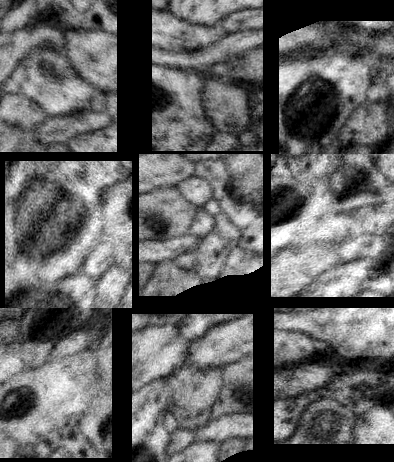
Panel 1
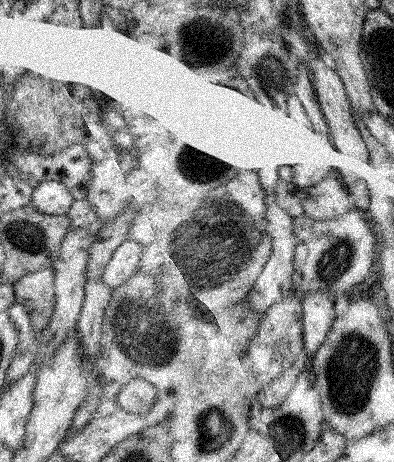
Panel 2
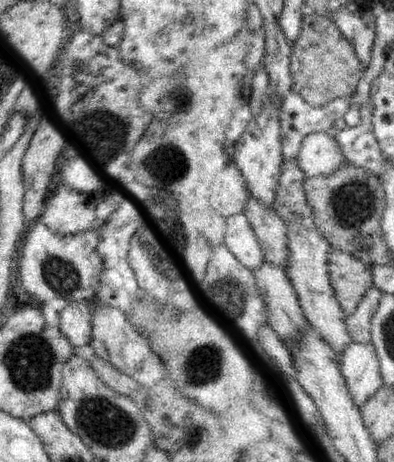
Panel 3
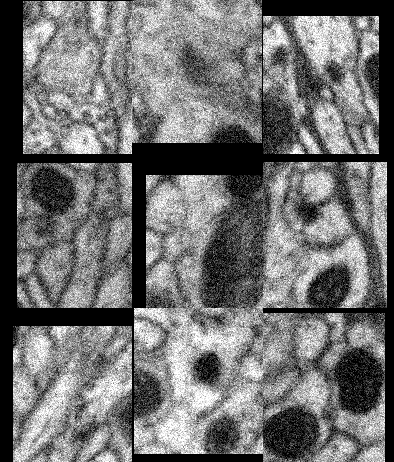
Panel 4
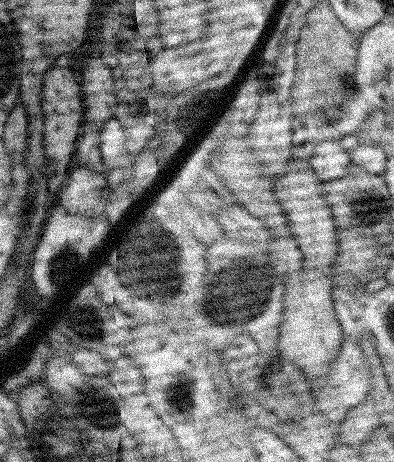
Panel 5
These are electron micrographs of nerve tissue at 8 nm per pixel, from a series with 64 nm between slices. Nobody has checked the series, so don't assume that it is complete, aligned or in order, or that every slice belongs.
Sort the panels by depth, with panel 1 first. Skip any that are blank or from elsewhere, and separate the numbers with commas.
1, 5, 2, 3, 4

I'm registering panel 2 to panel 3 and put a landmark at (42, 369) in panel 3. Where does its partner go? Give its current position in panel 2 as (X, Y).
(339, 386)

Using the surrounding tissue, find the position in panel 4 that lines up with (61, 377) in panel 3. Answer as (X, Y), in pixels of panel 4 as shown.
(329, 394)

